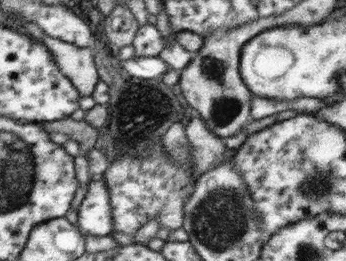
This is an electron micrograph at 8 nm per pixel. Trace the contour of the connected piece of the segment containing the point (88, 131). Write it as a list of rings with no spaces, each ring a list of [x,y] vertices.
[[[71,117],[54,120],[51,123],[39,123],[42,128],[46,128],[47,134],[62,133],[75,140],[80,147],[81,154],[87,156],[89,150],[95,148],[98,130],[85,120],[73,120]]]

